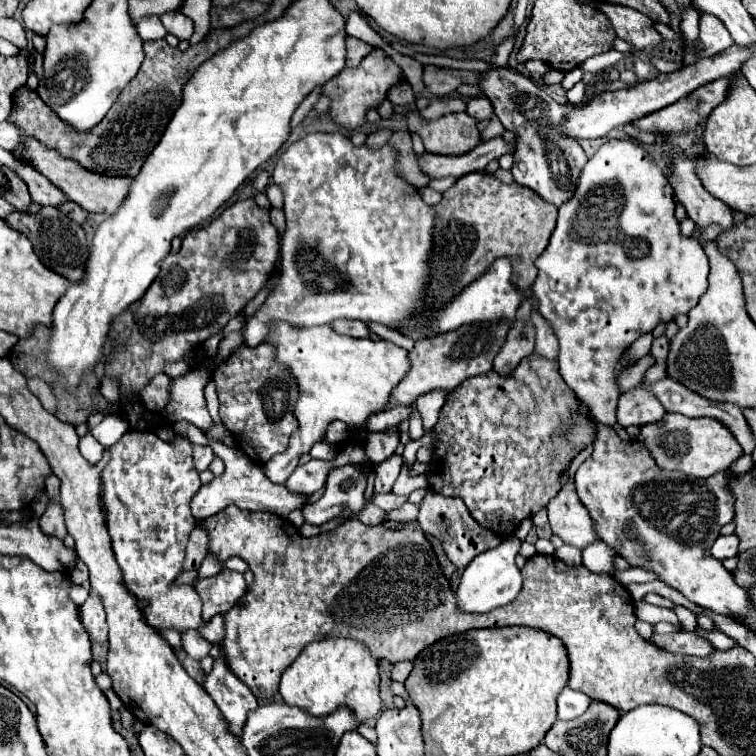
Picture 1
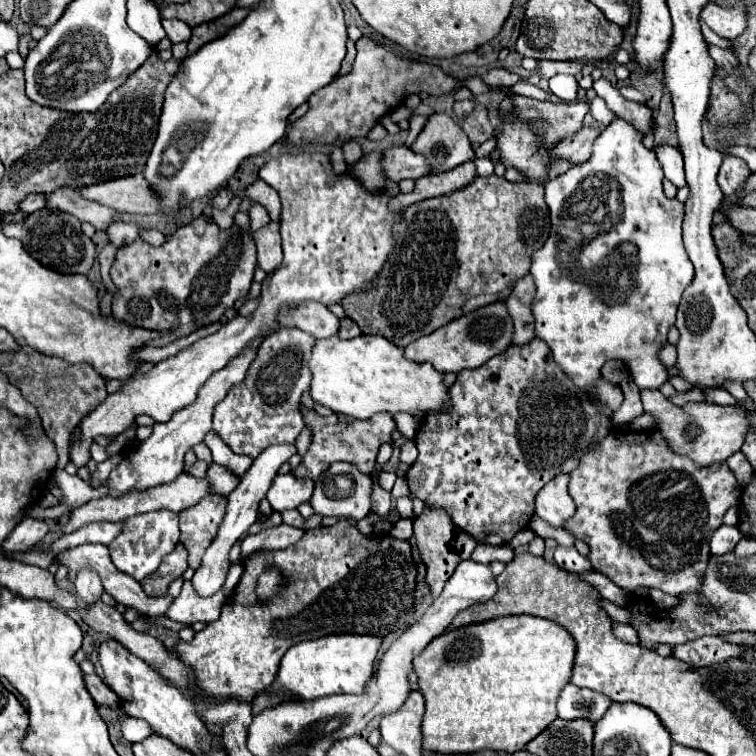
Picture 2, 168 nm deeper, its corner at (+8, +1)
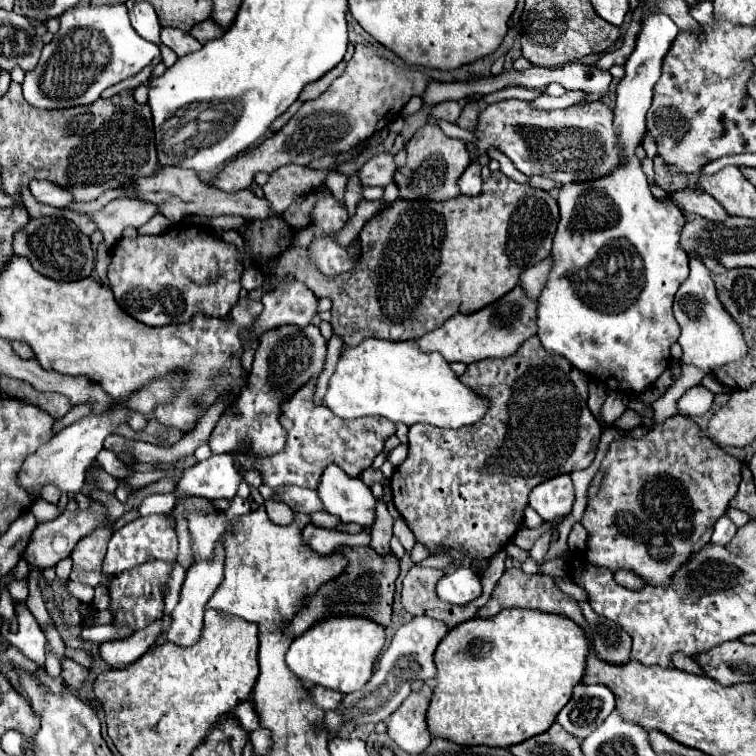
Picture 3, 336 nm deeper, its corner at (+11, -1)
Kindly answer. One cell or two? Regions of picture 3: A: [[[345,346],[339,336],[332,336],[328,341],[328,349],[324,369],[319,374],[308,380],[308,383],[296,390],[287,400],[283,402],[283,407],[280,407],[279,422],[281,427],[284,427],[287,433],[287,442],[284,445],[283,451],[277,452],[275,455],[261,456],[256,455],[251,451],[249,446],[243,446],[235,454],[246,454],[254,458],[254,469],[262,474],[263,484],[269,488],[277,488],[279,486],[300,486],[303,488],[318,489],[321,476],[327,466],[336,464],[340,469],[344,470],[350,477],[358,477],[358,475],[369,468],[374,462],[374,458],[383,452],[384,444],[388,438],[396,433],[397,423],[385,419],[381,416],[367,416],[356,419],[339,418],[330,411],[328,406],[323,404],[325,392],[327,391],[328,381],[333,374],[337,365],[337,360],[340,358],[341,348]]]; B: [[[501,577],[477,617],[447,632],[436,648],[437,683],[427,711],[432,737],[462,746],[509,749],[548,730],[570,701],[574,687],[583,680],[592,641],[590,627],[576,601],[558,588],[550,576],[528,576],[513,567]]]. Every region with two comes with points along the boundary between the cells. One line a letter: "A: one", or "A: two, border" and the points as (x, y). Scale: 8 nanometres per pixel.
A: two, border (319, 376), (316, 381), (314, 400), (322, 403)
B: two, border (477, 617), (489, 617), (509, 607), (540, 609), (545, 612), (566, 615), (589, 637)

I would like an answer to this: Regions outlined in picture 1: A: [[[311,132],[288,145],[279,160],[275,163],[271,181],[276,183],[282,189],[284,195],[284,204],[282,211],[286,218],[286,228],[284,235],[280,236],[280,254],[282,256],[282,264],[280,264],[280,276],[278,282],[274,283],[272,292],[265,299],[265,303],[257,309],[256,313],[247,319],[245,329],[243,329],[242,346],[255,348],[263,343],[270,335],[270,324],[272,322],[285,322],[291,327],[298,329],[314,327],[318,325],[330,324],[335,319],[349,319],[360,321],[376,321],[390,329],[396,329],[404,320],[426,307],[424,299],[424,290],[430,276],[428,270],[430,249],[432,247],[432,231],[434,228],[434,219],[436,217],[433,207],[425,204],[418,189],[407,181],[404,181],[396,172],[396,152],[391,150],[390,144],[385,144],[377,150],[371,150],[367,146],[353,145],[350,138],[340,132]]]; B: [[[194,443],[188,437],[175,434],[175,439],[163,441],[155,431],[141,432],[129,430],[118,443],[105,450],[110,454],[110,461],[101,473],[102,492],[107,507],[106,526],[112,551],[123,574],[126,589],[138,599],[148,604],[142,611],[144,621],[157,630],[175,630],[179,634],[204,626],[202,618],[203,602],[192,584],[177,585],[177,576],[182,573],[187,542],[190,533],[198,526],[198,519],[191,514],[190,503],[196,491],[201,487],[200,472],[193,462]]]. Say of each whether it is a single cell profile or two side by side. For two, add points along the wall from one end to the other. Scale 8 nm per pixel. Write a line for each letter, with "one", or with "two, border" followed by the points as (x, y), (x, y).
A: one
B: one

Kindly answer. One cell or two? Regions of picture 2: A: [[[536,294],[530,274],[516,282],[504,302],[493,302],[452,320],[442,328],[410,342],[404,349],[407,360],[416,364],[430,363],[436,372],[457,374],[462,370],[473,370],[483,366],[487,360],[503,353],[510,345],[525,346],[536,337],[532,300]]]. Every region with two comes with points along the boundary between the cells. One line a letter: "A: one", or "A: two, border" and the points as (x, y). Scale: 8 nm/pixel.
A: two, border (504, 302), (506, 312), (512, 324), (511, 344)

